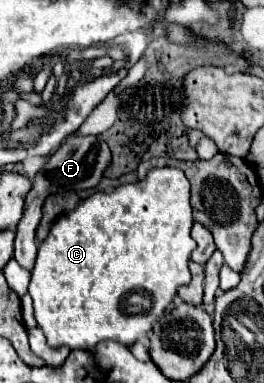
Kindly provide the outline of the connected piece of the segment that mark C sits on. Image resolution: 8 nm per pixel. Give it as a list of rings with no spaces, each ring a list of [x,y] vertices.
[[[155,168],[141,182],[123,184],[109,194],[95,192],[75,210],[57,218],[49,236],[39,244],[29,282],[35,320],[47,336],[49,346],[93,350],[105,340],[131,346],[139,338],[145,338],[153,330],[153,322],[165,314],[177,290],[191,282],[187,264],[197,246],[191,238],[191,226],[189,180],[179,168]]]

